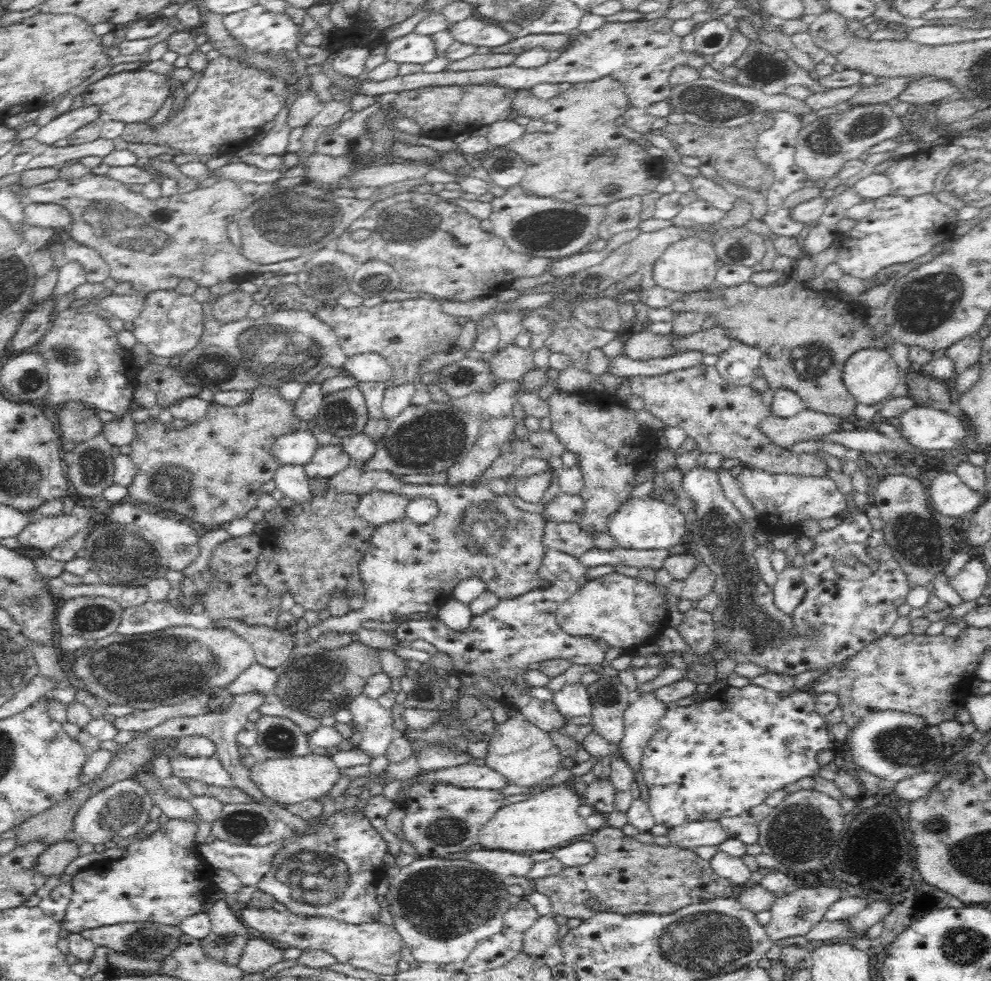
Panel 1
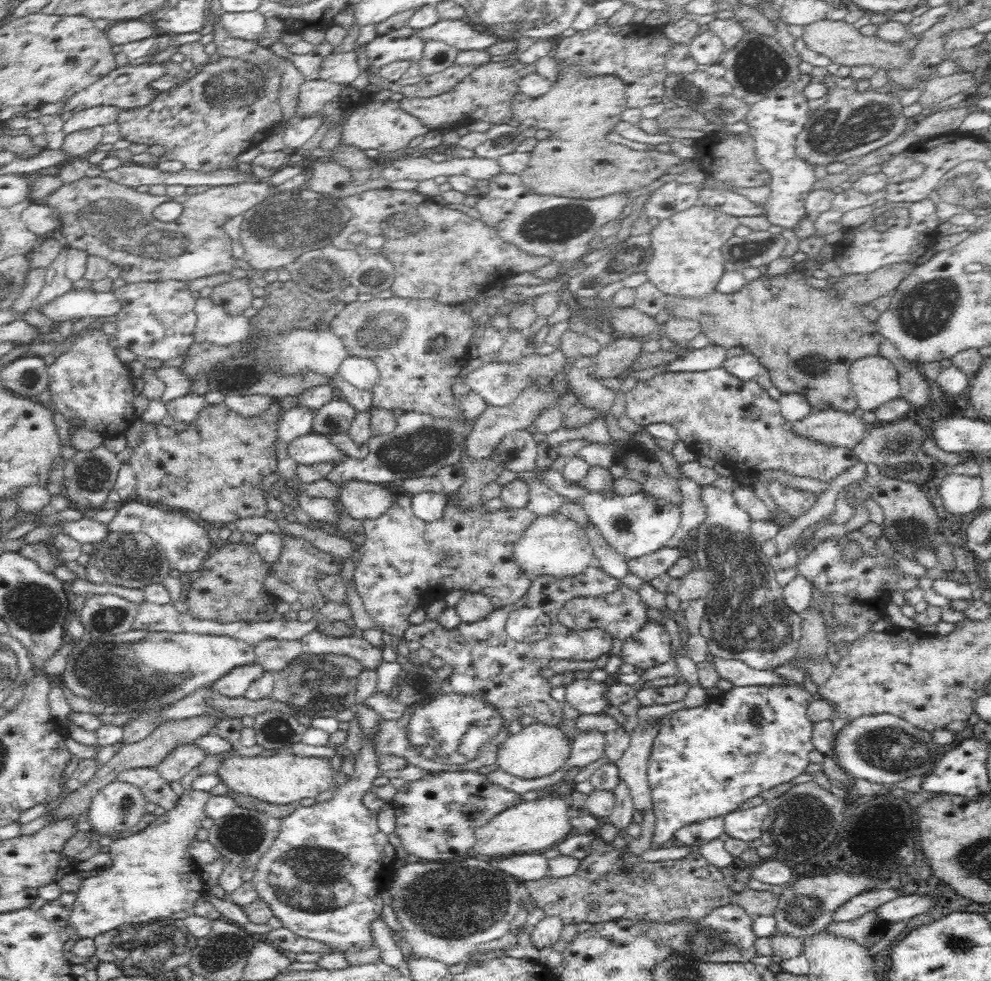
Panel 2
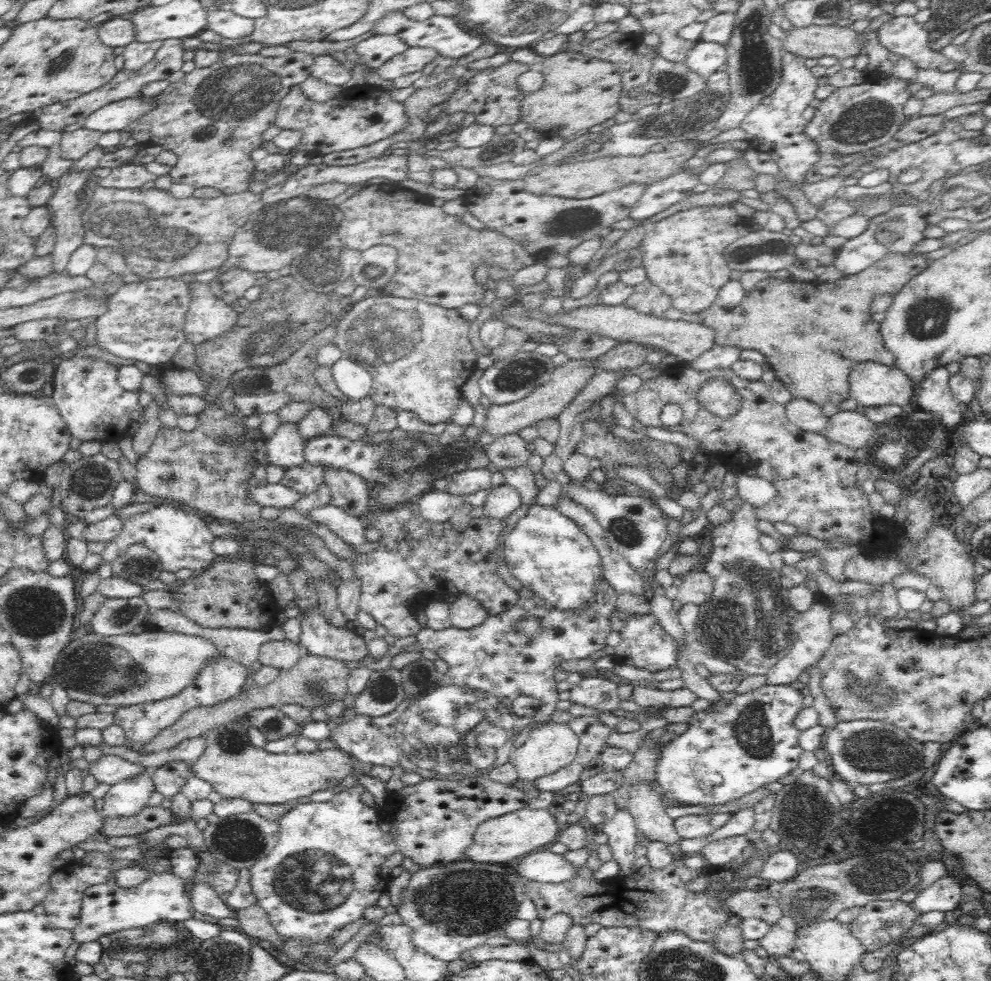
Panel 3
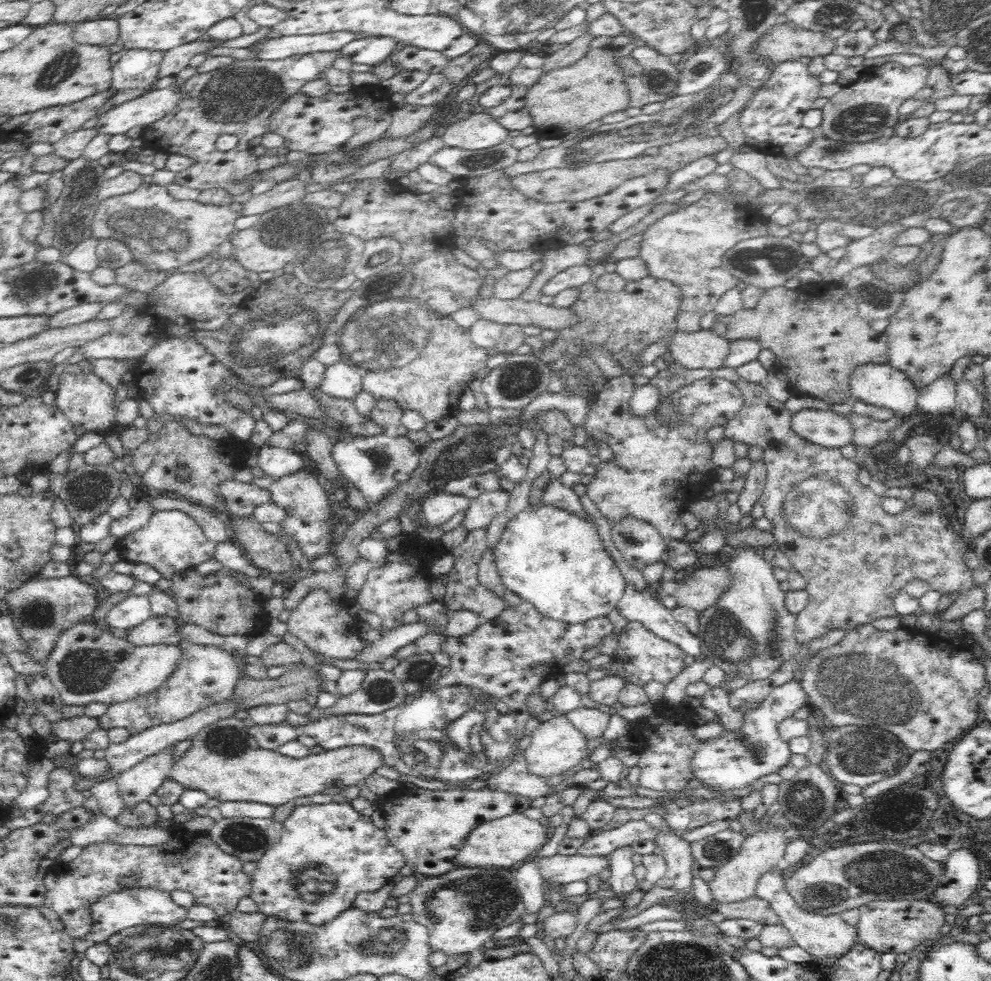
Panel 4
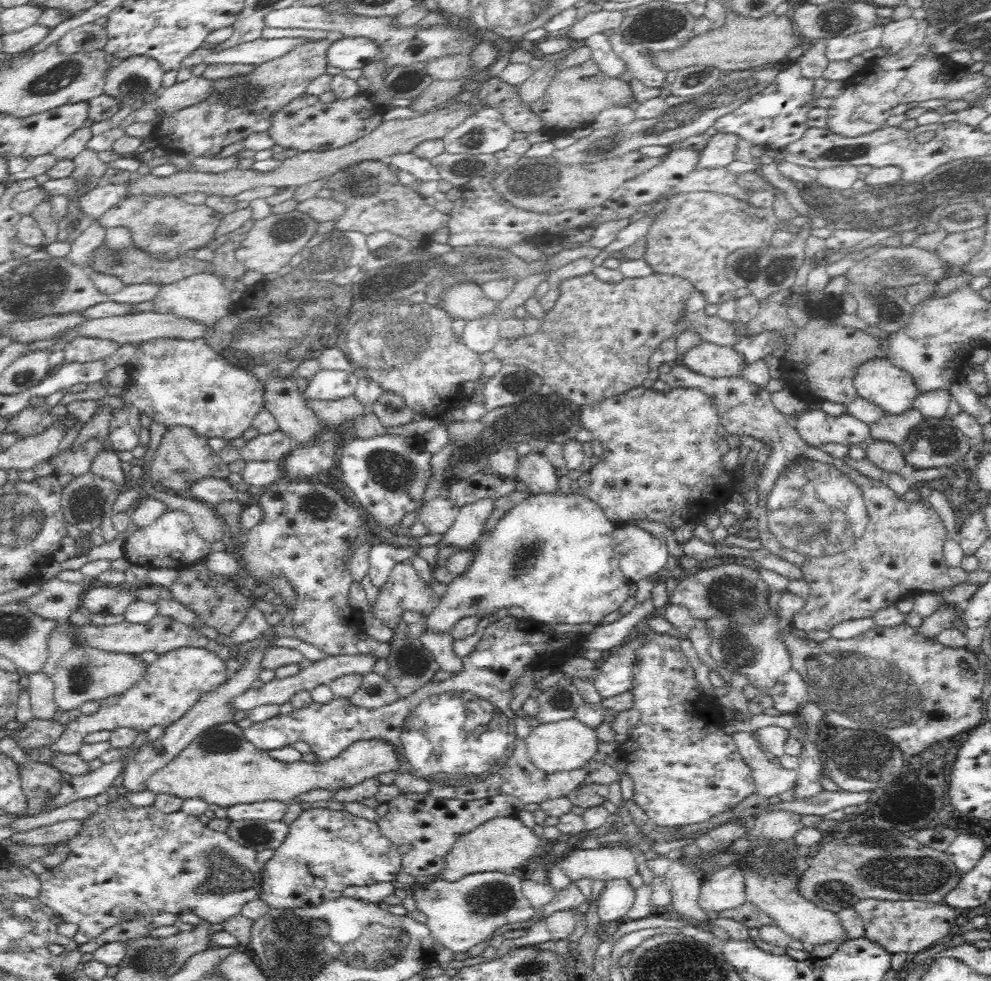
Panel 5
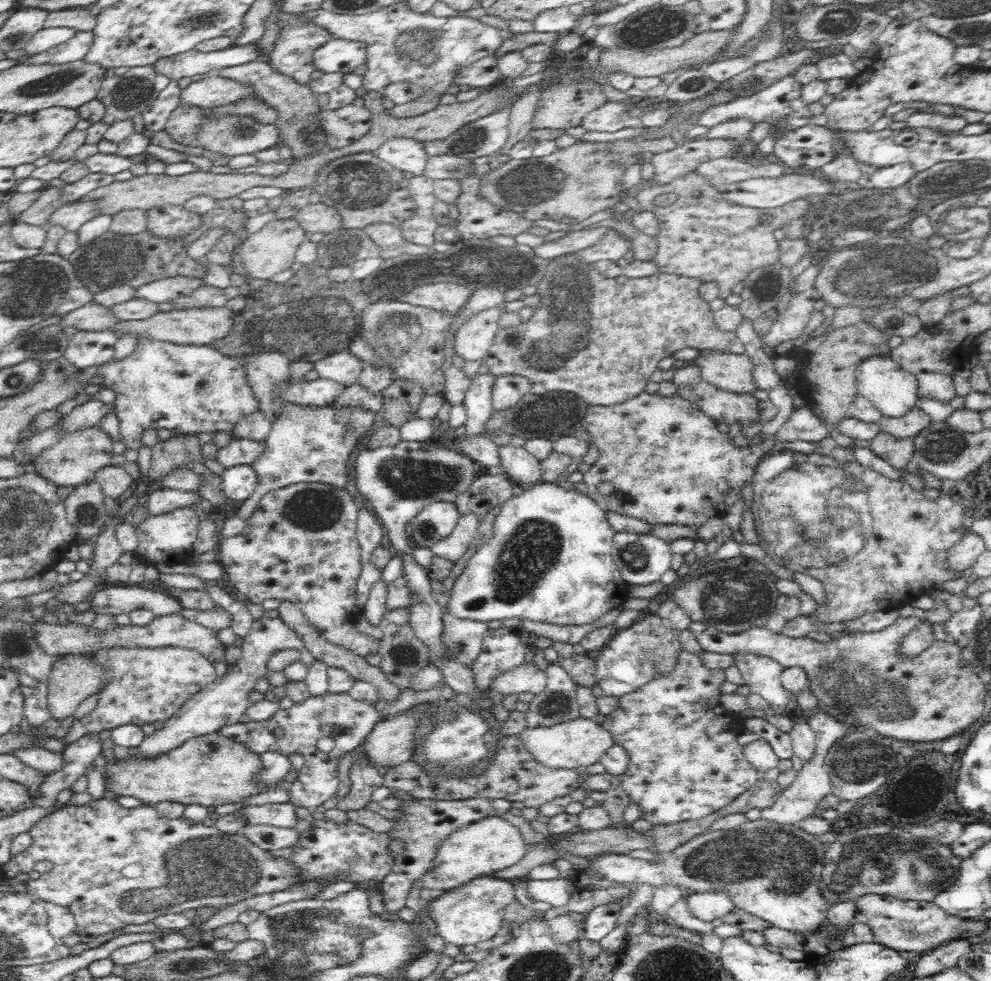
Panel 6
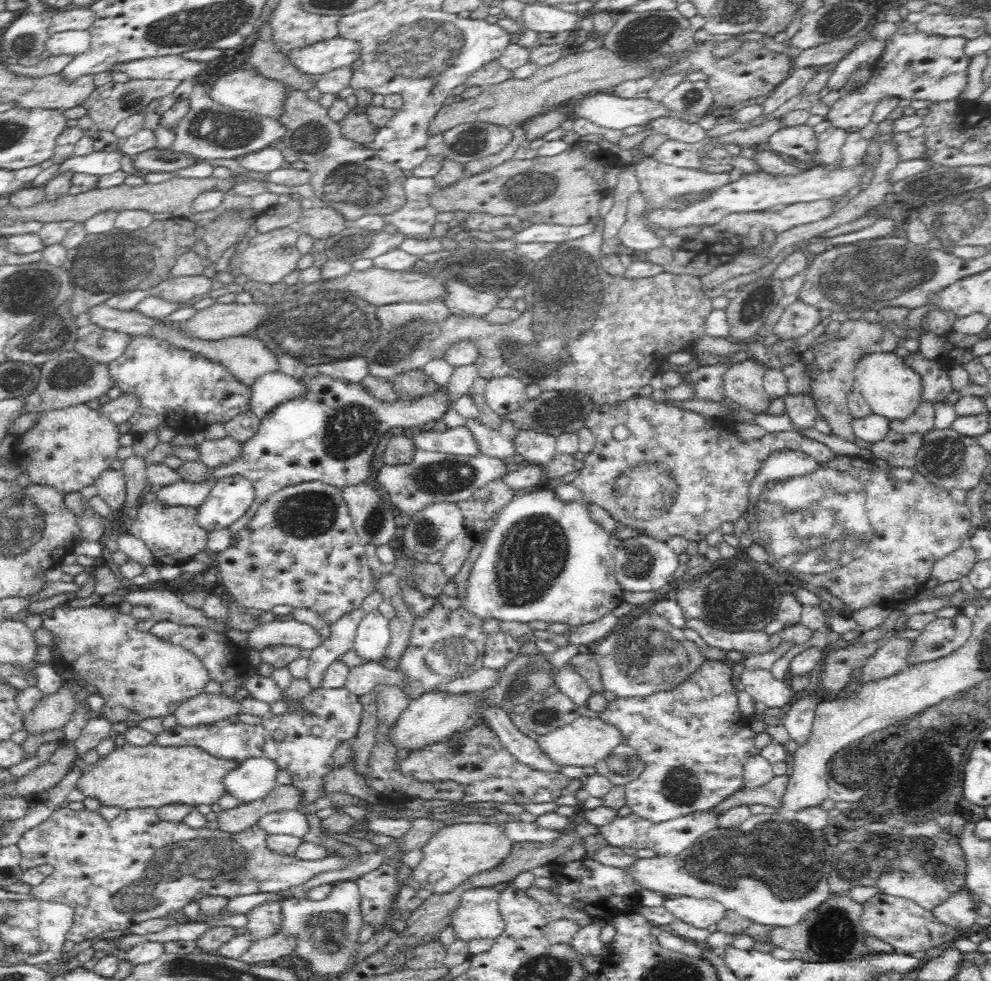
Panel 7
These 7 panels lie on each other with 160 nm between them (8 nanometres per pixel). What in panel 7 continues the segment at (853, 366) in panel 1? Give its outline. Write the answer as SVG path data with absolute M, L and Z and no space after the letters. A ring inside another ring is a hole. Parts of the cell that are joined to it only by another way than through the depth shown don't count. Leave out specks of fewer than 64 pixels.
M875 352L864 355L854 368L853 378L853 390L864 397L870 412L882 415L888 420L908 418L922 402L921 376L895 352Z

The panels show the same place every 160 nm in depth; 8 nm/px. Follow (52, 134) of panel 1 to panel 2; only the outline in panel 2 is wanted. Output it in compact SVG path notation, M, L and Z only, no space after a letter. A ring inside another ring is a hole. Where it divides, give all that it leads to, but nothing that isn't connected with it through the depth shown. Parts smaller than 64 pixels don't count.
M96 106L82 112L72 113L63 126L65 134L80 130L88 130L97 126L105 127L107 124L116 123L122 112L116 106Z

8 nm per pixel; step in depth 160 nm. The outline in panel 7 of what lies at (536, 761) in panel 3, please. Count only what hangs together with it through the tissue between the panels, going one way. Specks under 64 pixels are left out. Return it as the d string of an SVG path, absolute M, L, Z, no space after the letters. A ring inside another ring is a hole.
M580 715L576 720L565 724L562 728L557 728L539 736L537 743L539 747L556 763L560 766L595 766L595 764L604 760L614 748L621 742L621 732L618 727L606 724L599 717L587 717Z

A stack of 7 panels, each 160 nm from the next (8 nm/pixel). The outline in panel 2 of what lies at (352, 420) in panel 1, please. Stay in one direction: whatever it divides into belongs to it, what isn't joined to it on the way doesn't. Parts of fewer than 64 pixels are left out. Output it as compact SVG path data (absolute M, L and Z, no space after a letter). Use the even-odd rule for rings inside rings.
M335 397L314 411L310 432L327 436L338 432L349 432L354 414L356 411L344 399Z

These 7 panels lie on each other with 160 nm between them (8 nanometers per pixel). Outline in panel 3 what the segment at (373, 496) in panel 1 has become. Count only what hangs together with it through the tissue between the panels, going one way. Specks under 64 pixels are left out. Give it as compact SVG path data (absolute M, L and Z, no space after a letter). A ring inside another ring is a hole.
M320 464L325 472L323 484L330 494L329 504L344 510L347 514L360 518L370 512L370 485L362 477L350 471L338 471L325 464Z

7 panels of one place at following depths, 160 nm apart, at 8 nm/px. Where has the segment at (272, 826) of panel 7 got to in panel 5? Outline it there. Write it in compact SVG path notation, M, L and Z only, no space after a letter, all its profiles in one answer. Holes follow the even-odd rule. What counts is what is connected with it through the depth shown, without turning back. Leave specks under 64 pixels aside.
M260 801L252 804L237 804L227 808L227 817L232 821L265 820L280 822L288 803L280 801Z

